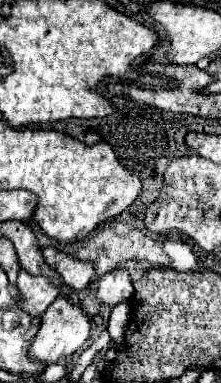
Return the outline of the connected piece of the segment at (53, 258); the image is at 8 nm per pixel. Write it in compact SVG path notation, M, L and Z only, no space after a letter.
M52 246L42 248L42 254L44 254L46 264L50 264L50 268L54 268L62 276L62 282L66 286L70 286L72 290L84 290L92 282L92 278L94 278L92 262L78 260Z

